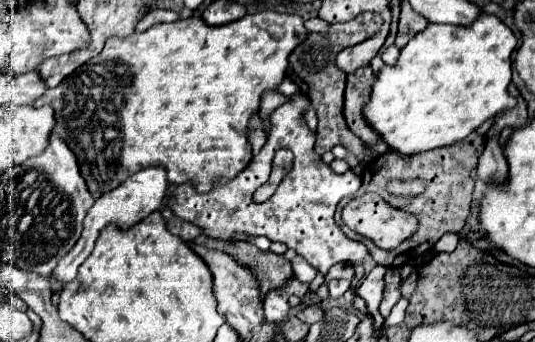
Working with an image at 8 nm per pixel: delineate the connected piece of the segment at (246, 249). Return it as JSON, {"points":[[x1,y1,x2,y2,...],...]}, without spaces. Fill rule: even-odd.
{"points":[[201,235,195,239,195,243,205,245,209,249,225,251,227,255,233,255,237,263,249,267,253,275,259,279,261,297,265,297,269,289,281,287,293,273,289,259,271,251,259,251,255,245,247,241,221,241,221,239,211,239]]}

